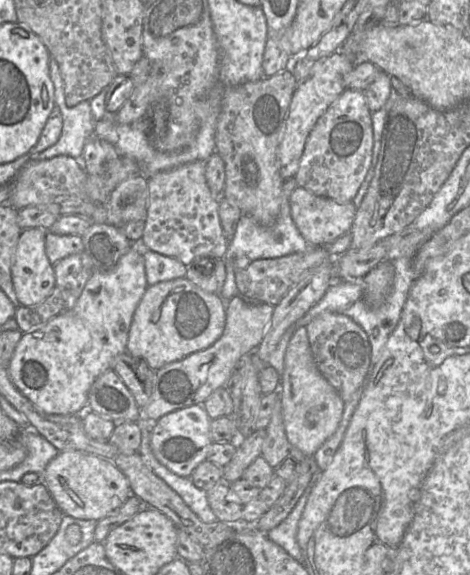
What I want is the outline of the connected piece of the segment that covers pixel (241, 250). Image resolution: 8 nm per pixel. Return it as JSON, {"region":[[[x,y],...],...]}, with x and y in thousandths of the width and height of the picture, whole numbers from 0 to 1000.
{"region":[[[626,308],[604,313],[598,336],[596,367],[583,390],[574,393],[553,391],[530,374],[515,374],[509,381],[502,402],[494,416],[487,419],[485,435],[477,447],[483,478],[477,497],[468,506],[468,513],[479,523],[487,523],[506,513],[506,503],[500,489],[502,473],[506,470],[502,470],[498,463],[498,456],[504,449],[526,447],[534,454],[547,450],[591,449],[621,440],[651,438],[664,431],[683,430],[655,423],[638,407],[623,386],[617,369],[615,344],[623,330],[632,325],[634,322]]]}

